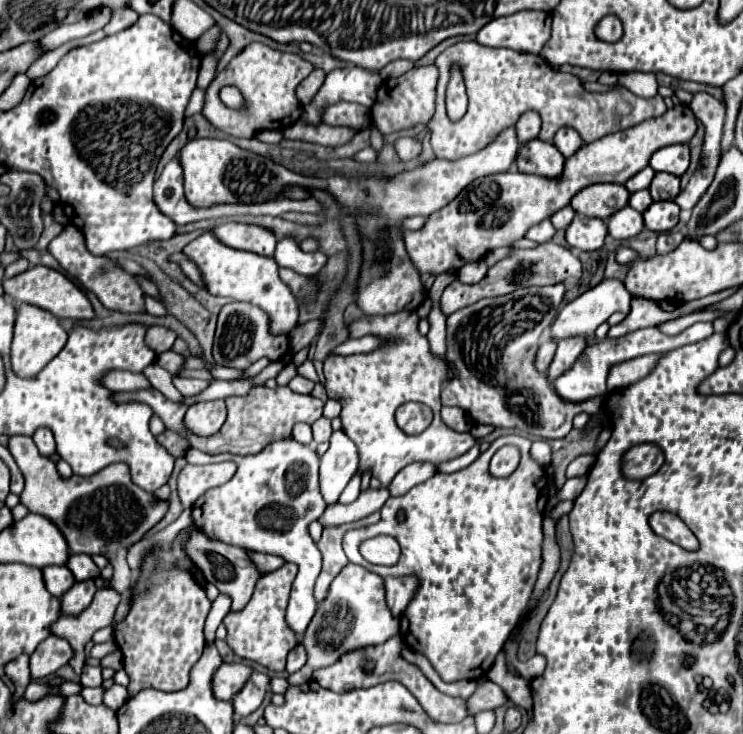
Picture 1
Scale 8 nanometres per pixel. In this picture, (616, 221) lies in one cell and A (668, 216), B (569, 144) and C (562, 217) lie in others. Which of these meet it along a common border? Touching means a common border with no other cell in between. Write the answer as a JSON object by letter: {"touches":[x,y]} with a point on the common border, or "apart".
{"A":{"touches":[643,220]},"B":"apart","C":"apart"}

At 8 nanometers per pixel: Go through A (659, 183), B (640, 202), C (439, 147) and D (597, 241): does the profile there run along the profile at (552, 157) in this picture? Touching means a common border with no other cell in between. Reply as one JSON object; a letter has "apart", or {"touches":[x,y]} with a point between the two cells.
{"A":"apart","B":"apart","C":{"touches":[544,141]},"D":"apart"}

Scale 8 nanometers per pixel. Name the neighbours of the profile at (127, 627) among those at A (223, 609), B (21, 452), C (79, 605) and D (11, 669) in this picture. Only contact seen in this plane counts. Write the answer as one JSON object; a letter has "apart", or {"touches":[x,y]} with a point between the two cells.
{"A":{"touches":[204,623]},"B":{"touches":[130,582]},"C":"apart","D":"apart"}

